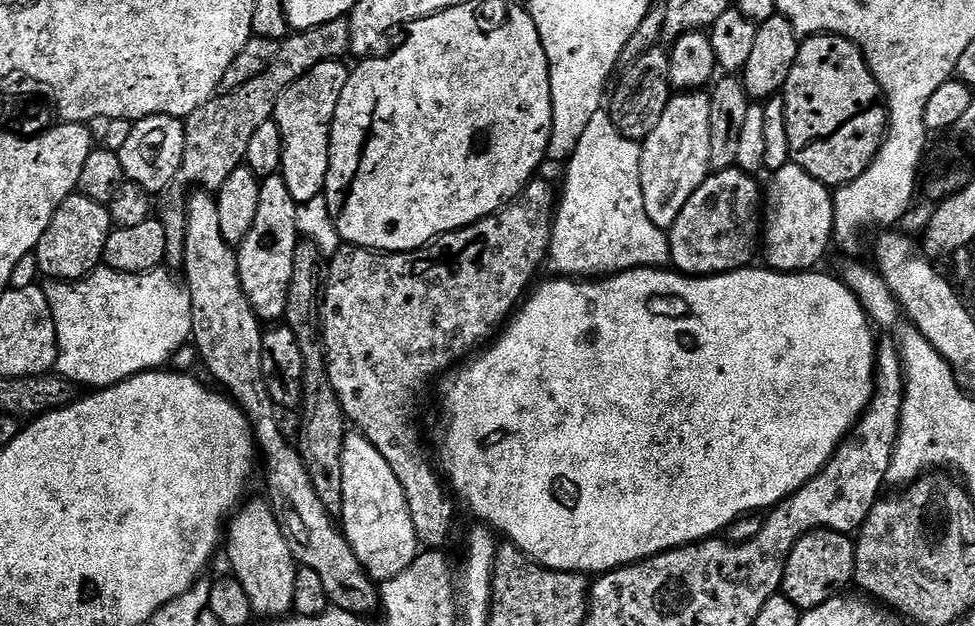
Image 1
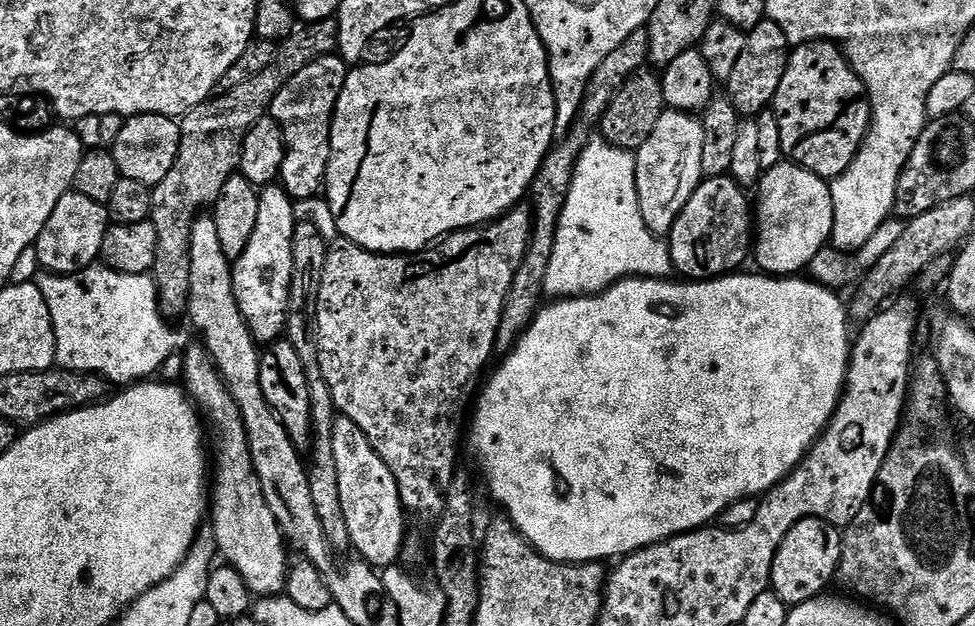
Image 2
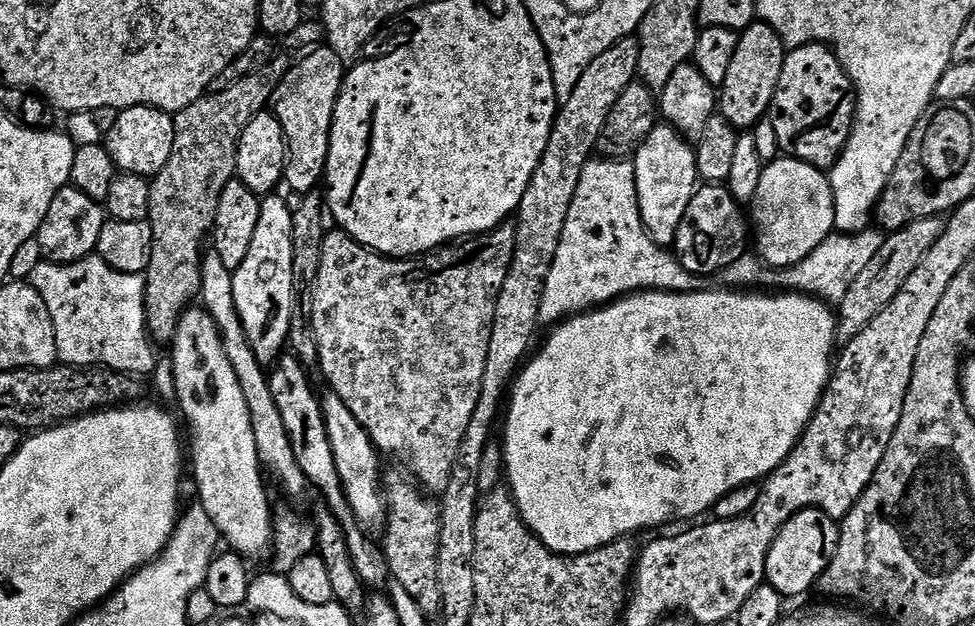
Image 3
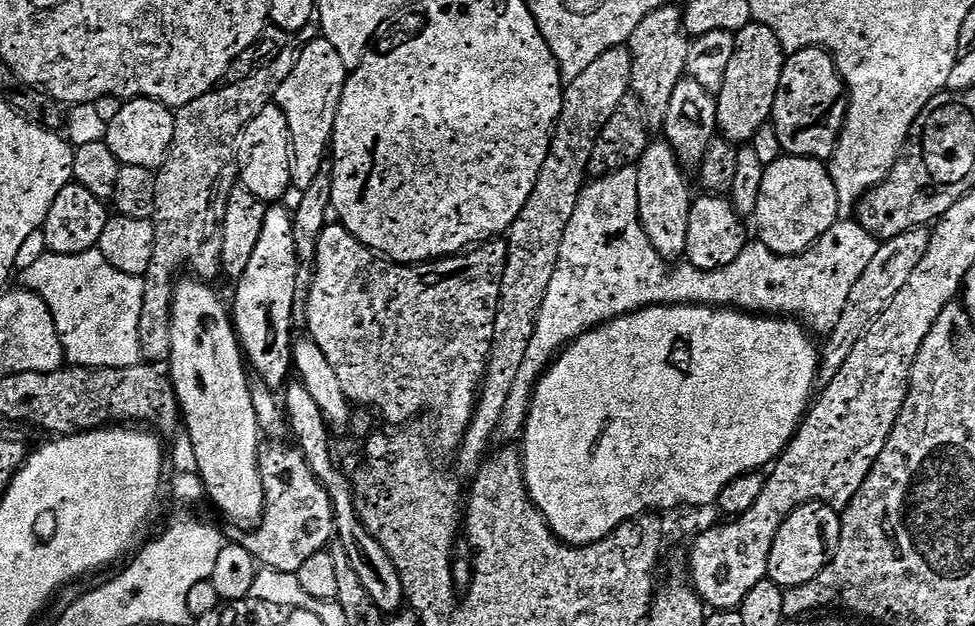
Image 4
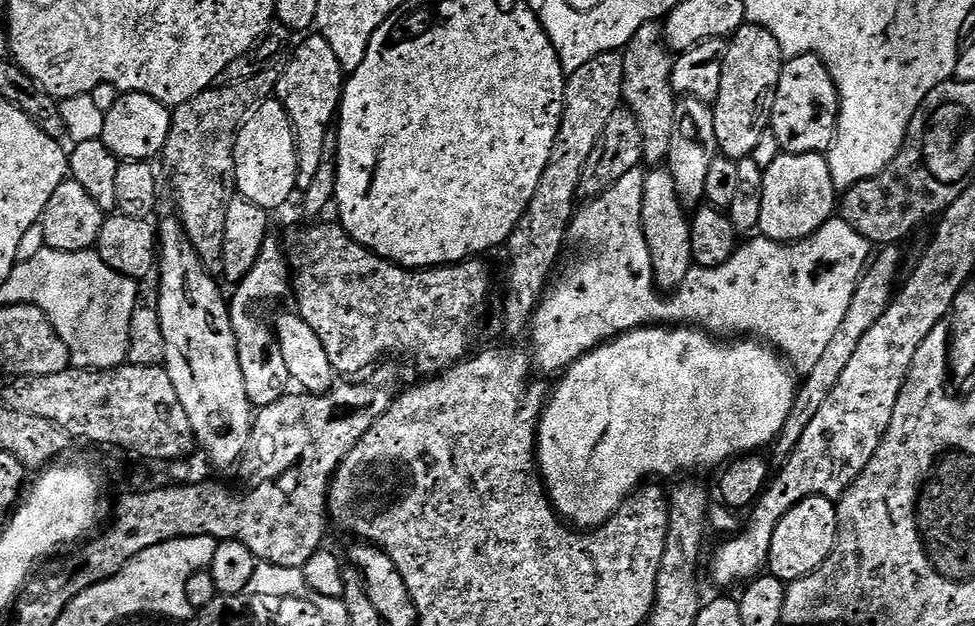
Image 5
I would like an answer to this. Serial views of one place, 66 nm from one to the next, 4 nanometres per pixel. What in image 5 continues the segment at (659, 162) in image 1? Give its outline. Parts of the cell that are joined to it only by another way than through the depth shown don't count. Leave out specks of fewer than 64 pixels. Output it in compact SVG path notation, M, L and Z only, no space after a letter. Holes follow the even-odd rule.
M667 170L649 171L644 177L644 197L642 198L642 226L646 242L650 246L650 258L656 286L661 291L675 290L694 266L692 258L692 226L686 215L685 205L680 203L674 178Z

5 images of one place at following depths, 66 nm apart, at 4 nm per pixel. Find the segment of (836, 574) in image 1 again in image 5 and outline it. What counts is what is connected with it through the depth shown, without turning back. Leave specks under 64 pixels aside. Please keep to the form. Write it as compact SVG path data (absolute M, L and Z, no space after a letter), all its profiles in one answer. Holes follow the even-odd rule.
M811 496L798 502L798 506L791 508L774 530L767 571L785 582L801 580L802 577L818 570L818 566L822 566L822 562L830 558L830 554L836 549L837 534L838 518L833 501L824 496Z

